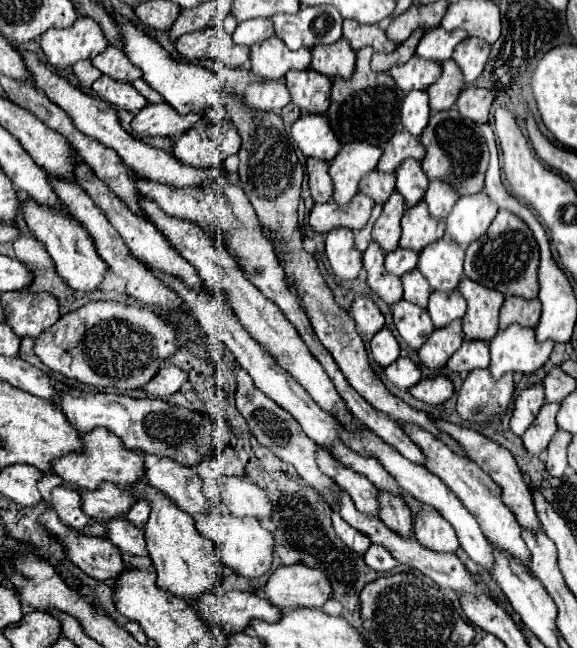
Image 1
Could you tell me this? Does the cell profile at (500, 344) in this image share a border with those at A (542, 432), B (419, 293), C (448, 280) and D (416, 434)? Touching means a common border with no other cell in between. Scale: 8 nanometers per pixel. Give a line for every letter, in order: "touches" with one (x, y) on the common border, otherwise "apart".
A: apart
B: apart
C: apart
D: apart

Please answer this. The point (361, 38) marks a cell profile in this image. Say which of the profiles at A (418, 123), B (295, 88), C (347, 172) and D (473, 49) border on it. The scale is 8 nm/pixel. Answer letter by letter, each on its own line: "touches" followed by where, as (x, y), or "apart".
A: apart
B: apart
C: apart
D: apart

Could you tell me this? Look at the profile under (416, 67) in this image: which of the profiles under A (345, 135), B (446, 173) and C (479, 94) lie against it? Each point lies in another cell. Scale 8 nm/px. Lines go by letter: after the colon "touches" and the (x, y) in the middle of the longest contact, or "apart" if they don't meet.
A: touches (395, 83)
B: apart
C: apart

